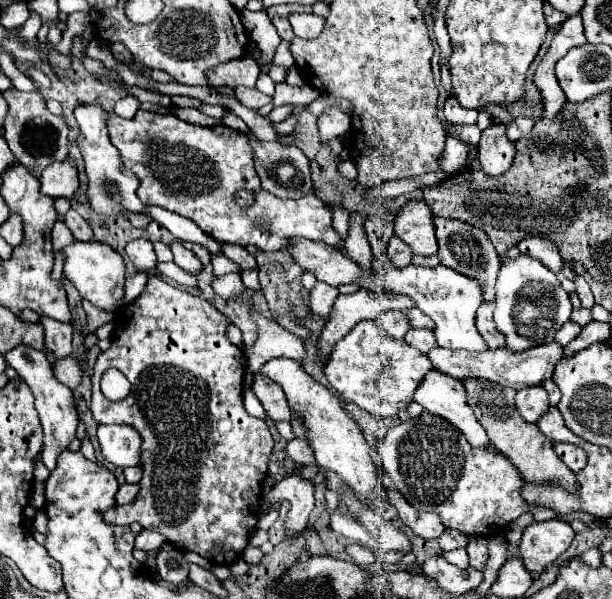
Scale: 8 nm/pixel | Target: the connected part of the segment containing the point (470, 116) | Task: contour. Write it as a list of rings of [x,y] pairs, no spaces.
[[[449,97],[445,101],[445,119],[451,125],[473,125],[473,123],[477,123],[477,111],[465,109],[457,103],[455,97]]]

